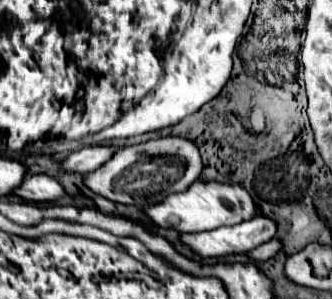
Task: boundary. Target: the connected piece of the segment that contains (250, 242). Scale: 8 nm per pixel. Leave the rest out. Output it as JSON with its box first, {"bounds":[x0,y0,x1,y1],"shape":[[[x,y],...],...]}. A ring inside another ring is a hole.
{"bounds":[180,216,276,260],"shape":[[[254,216],[252,220],[240,222],[238,226],[222,226],[210,232],[180,234],[180,242],[202,260],[208,260],[232,254],[246,254],[274,238],[274,234],[276,224],[270,218]]]}

